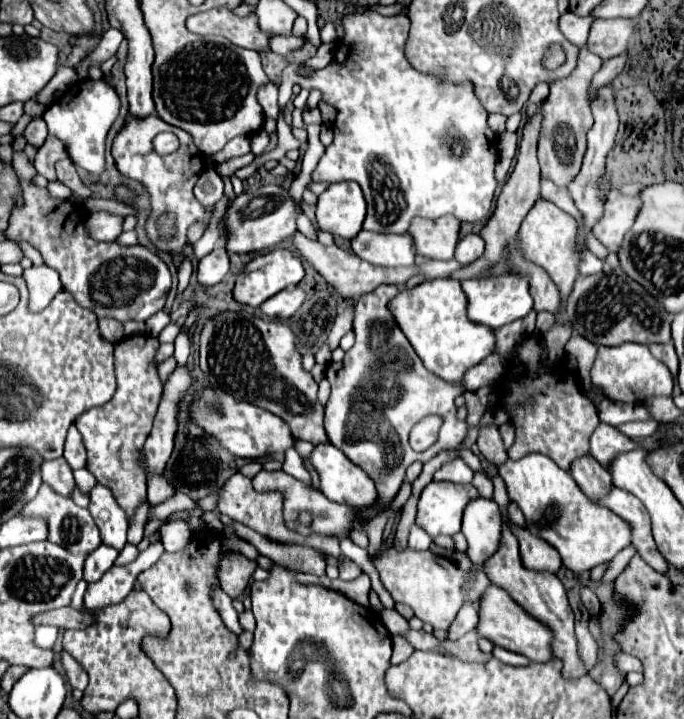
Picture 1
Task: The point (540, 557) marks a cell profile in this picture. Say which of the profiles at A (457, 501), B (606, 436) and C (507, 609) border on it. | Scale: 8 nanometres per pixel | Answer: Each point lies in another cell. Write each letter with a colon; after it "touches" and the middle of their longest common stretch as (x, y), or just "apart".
A: apart
B: apart
C: apart

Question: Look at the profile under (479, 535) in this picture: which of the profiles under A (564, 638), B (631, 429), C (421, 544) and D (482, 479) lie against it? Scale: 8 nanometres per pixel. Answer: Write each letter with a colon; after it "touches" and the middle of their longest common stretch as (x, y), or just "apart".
A: touches (498, 544)
B: apart
C: apart
D: touches (485, 497)

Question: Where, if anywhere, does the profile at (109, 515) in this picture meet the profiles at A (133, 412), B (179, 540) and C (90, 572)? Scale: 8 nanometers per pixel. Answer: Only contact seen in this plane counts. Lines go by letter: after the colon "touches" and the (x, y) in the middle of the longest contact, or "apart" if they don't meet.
A: touches (114, 499)
B: apart
C: touches (111, 546)

